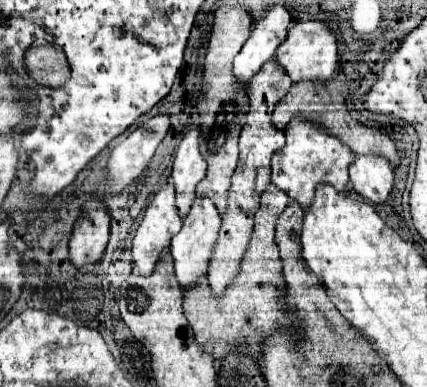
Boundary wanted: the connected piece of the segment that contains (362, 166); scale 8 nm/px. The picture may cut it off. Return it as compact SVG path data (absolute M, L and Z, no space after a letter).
M356 155L350 165L350 183L356 193L364 195L370 203L384 203L394 181L394 169L386 157Z

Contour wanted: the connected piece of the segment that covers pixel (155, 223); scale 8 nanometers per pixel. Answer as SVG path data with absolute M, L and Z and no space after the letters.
M162 185L144 211L132 241L132 257L136 271L150 275L160 251L170 247L170 239L182 227L182 217L174 205L174 185Z

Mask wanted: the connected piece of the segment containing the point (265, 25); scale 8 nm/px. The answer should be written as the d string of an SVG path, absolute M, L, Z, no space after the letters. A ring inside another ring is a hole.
M272 5L254 23L246 45L234 59L234 75L238 77L240 85L248 85L262 63L266 63L276 53L276 47L286 39L288 23L290 13L284 5Z

